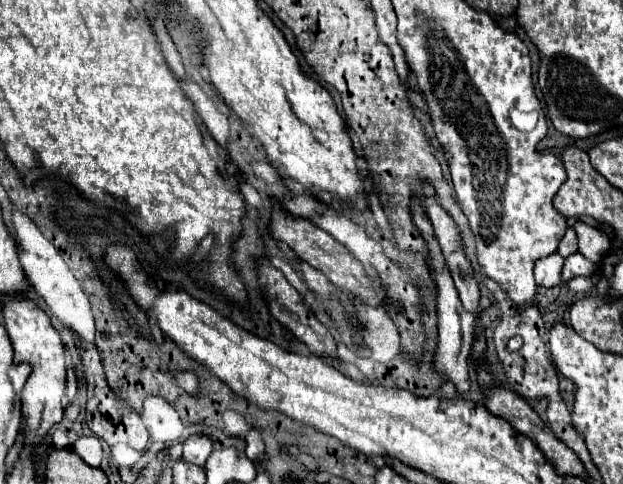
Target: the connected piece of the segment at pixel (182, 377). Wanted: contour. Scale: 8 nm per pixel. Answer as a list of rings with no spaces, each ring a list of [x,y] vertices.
[[[176,371],[174,379],[188,395],[198,395],[198,377],[194,371]]]

